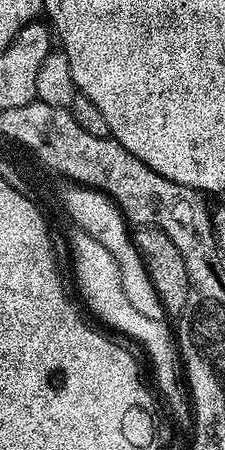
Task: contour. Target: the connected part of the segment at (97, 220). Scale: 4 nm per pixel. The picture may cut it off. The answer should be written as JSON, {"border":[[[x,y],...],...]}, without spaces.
{"border":[[[70,186],[62,196],[62,204],[70,215],[71,225],[84,230],[84,234],[92,234],[92,238],[96,238],[96,242],[100,242],[100,246],[104,246],[104,250],[108,250],[112,258],[116,258],[116,266],[120,266],[120,282],[124,282],[124,295],[128,298],[128,303],[147,318],[166,320],[164,302],[160,302],[160,294],[156,294],[156,286],[152,286],[152,278],[148,278],[148,270],[134,244],[131,225],[114,199],[105,196],[97,188]]]}

